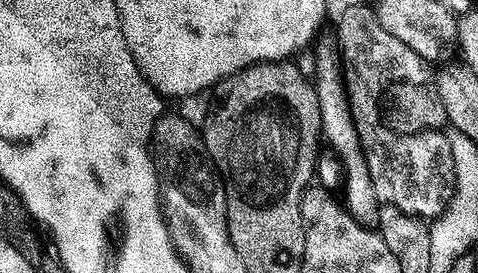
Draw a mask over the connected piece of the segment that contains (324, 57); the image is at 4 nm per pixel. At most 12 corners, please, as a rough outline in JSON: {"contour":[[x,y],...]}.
{"contour":[[319,43],[312,83],[325,143],[340,158],[345,207],[373,225],[368,170],[339,45]]}

